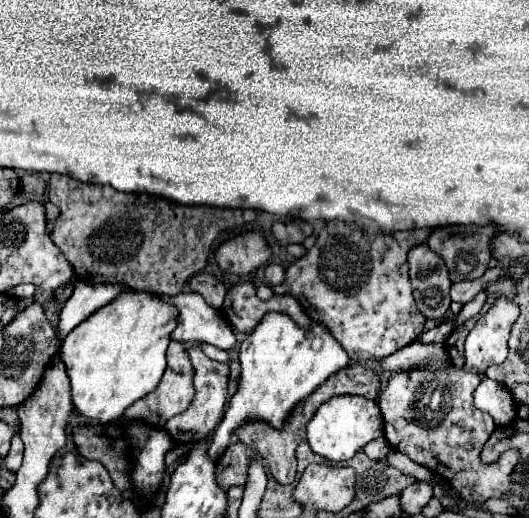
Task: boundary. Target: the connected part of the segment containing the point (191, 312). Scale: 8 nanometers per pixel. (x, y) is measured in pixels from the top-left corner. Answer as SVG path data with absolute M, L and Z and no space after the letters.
M179 293L177 297L161 295L161 299L179 309L179 325L171 335L173 341L195 345L209 343L223 351L229 351L237 345L229 321L225 321L221 311L209 307L197 293Z

